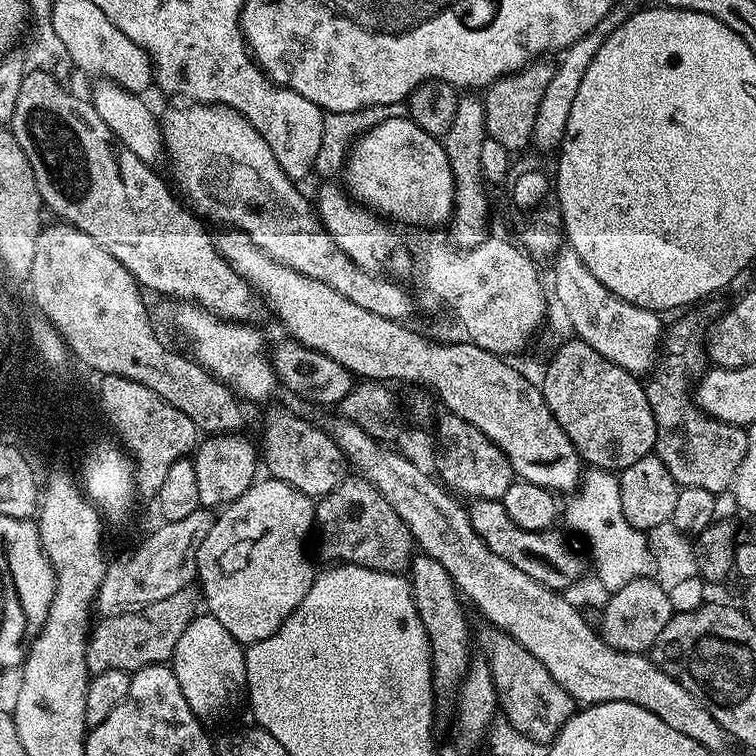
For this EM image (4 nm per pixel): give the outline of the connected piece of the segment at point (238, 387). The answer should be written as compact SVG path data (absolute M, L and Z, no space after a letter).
M180 302L175 307L177 308L172 312L172 324L188 339L188 344L192 347L190 355L197 364L202 365L206 371L211 372L219 380L224 381L237 397L243 398L245 401L247 401L246 399L268 400L275 394L276 388L278 390L276 372L272 369L272 361L266 351L266 344L264 348L264 336L256 329L256 326L248 322L221 320L213 312L208 312L196 304Z

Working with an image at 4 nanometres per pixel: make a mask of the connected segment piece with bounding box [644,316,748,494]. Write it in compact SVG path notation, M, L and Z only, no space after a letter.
M682 317L673 326L672 332L676 335L672 348L676 351L676 364L680 368L671 368L670 365L661 363L644 384L644 393L650 402L656 423L654 454L662 458L662 466L670 470L674 482L681 488L701 488L717 494L727 493L738 474L738 466L742 466L742 458L746 458L748 433L741 425L727 424L708 416L690 395L688 379L692 372L684 367L702 356L702 328L700 332L695 318Z

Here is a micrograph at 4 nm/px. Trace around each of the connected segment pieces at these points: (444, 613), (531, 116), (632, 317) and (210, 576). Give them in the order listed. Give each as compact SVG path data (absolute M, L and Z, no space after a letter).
M423 554L417 555L410 565L410 583L414 606L420 612L422 626L432 643L432 686L440 694L455 693L467 673L470 659L468 620L464 617L462 597L442 562L434 562L434 558Z
M547 59L533 60L525 68L518 69L508 76L498 78L489 84L483 93L482 99L486 110L486 130L488 139L494 142L502 142L506 150L513 154L520 154L533 143L535 119L538 115L538 106L541 105L542 94L549 85L553 65Z
M567 246L561 248L556 253L552 266L552 284L550 280L550 288L551 291L552 288L556 291L556 300L560 303L560 308L564 311L569 326L576 331L573 333L579 339L584 340L586 346L594 346L594 350L598 350L598 354L602 354L602 358L622 366L627 372L633 374L651 373L658 364L656 351L660 348L661 317L642 306L634 306L630 302L618 298L618 294L606 290L606 286L602 286L602 282L598 282L598 278L594 278L594 274L590 274L590 266L586 266L586 262L582 262L582 258L578 258L578 254L573 248Z
M269 476L252 484L241 498L225 505L215 517L210 533L196 552L197 579L209 615L216 617L241 645L276 633L309 593L316 572L306 556L304 542L314 525L315 501L292 485Z

